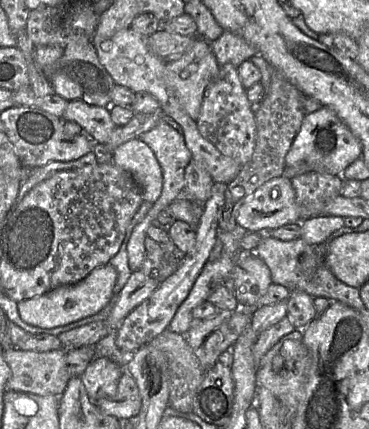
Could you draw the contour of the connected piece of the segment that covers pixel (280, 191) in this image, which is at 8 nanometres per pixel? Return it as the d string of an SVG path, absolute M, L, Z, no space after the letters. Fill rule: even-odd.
M273 178L247 198L238 210L236 224L251 232L266 233L286 224L301 223L291 180Z

